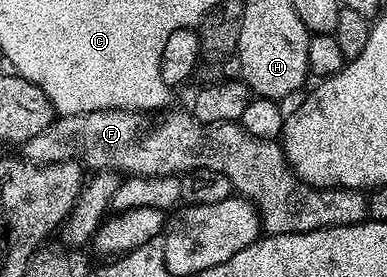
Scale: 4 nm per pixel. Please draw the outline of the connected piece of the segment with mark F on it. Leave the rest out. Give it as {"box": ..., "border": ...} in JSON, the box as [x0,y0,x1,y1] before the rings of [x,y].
{"box":[24,109,367,234],"border":[[[123,109],[92,111],[80,115],[59,116],[40,135],[26,142],[24,153],[39,165],[51,165],[57,161],[79,161],[90,171],[113,171],[131,177],[155,177],[189,175],[195,171],[218,173],[232,183],[234,193],[241,195],[254,204],[258,210],[258,220],[263,234],[307,233],[317,229],[327,229],[337,225],[361,225],[367,220],[365,192],[356,189],[317,189],[315,185],[304,183],[286,161],[286,152],[278,141],[265,141],[248,135],[241,124],[229,121],[219,125],[200,123],[193,112],[170,113],[163,121],[146,129],[143,114],[129,113]]]}

